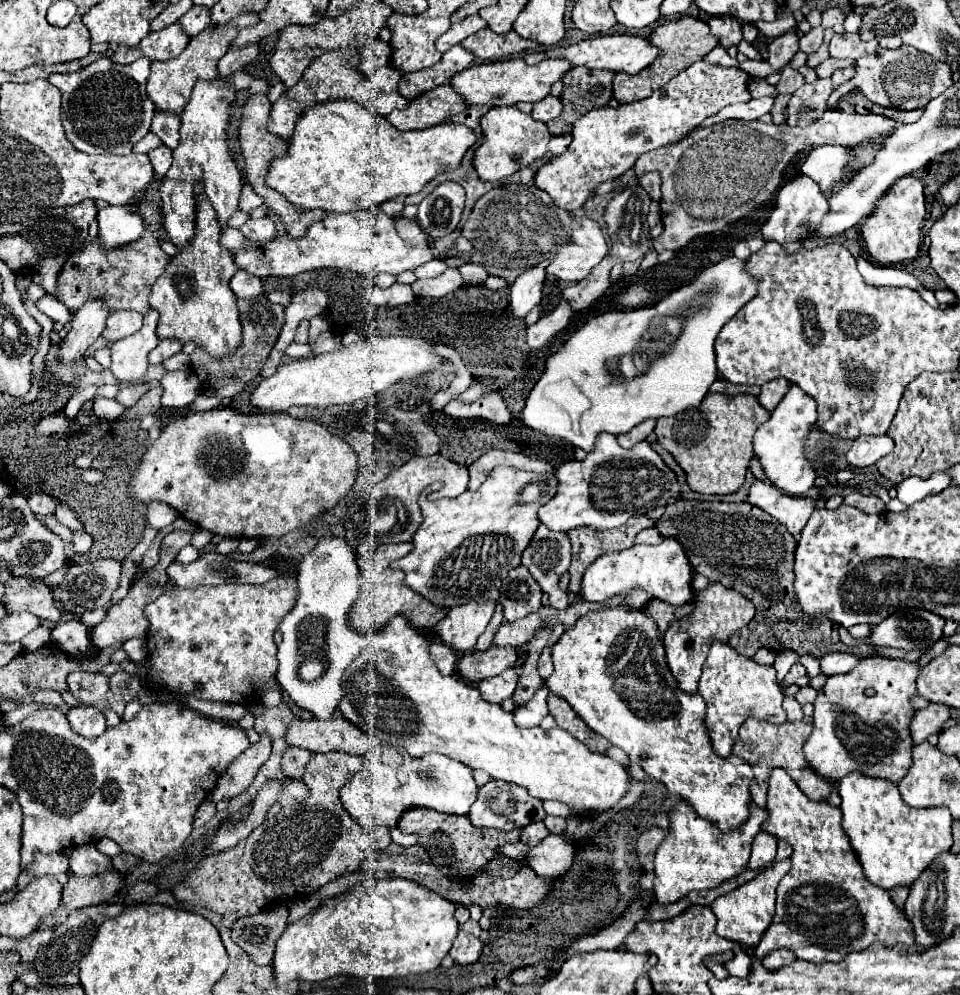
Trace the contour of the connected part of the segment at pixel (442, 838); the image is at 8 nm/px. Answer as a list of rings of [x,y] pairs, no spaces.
[[[412,807],[402,813],[398,821],[398,829],[402,833],[420,833],[420,843],[422,847],[430,853],[430,859],[436,861],[438,865],[446,865],[452,873],[452,877],[468,877],[474,875],[476,871],[484,869],[484,865],[496,857],[496,849],[504,843],[518,841],[522,835],[522,829],[512,829],[512,831],[500,831],[500,829],[484,829],[484,827],[474,827],[468,817],[464,815],[442,815],[424,807]]]

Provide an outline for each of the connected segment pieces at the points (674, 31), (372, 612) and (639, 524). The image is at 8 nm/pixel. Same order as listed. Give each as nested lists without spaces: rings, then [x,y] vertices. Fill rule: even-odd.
[[[684,15],[676,21],[668,21],[668,23],[658,25],[652,31],[648,41],[650,41],[650,45],[660,49],[660,57],[636,75],[628,75],[628,73],[616,73],[614,75],[614,99],[618,103],[634,103],[634,101],[640,101],[640,99],[652,95],[652,91],[656,87],[664,87],[672,77],[676,77],[680,71],[684,71],[692,63],[700,61],[706,53],[710,53],[718,45],[716,37],[710,35],[708,23],[694,19],[694,17],[688,17],[688,15]]]
[[[368,541],[368,543],[358,545],[356,557],[358,557],[358,567],[362,571],[362,589],[360,589],[358,601],[350,609],[350,627],[354,631],[360,631],[360,633],[380,633],[384,629],[384,625],[392,617],[396,617],[396,615],[406,617],[408,623],[414,629],[422,631],[422,629],[434,627],[438,621],[442,621],[446,617],[448,611],[440,609],[438,605],[432,605],[430,601],[424,601],[424,597],[414,595],[406,585],[402,585],[404,573],[390,569],[390,563],[400,559],[400,557],[404,557],[410,549],[412,549],[410,543],[378,545],[374,541]]]
[[[644,515],[630,517],[624,525],[610,529],[610,531],[596,531],[596,529],[572,529],[572,565],[570,565],[570,585],[568,591],[580,593],[580,583],[584,571],[602,555],[612,551],[622,551],[634,545],[634,537],[654,523],[648,521]]]

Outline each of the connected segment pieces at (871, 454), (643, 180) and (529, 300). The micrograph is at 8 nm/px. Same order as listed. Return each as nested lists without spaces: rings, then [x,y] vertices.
[[[888,435],[858,437],[850,447],[846,459],[854,467],[868,467],[868,465],[874,465],[880,457],[888,455],[892,449],[894,449],[894,443],[892,443],[892,437]]]
[[[650,171],[650,173],[644,173],[640,177],[640,185],[648,191],[648,195],[654,199],[654,201],[660,201],[662,193],[660,193],[660,173],[656,171]]]
[[[546,261],[542,265],[536,265],[528,271],[524,271],[516,283],[510,287],[512,291],[512,315],[518,319],[526,319],[528,313],[540,303],[542,299],[542,285],[544,285],[544,265],[548,265]]]

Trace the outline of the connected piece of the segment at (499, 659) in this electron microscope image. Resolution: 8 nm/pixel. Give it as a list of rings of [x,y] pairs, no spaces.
[[[492,645],[486,651],[472,651],[458,661],[458,677],[468,683],[478,683],[502,673],[508,667],[514,667],[516,659],[518,653],[514,647]]]

